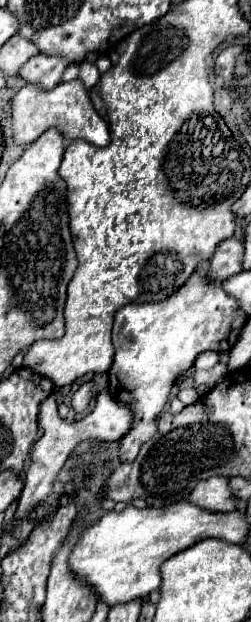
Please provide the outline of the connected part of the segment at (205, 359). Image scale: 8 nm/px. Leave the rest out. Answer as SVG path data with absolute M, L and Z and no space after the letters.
M204 352L204 354L200 354L200 356L196 358L194 368L196 368L196 370L208 370L208 368L212 368L214 364L218 364L218 352Z

